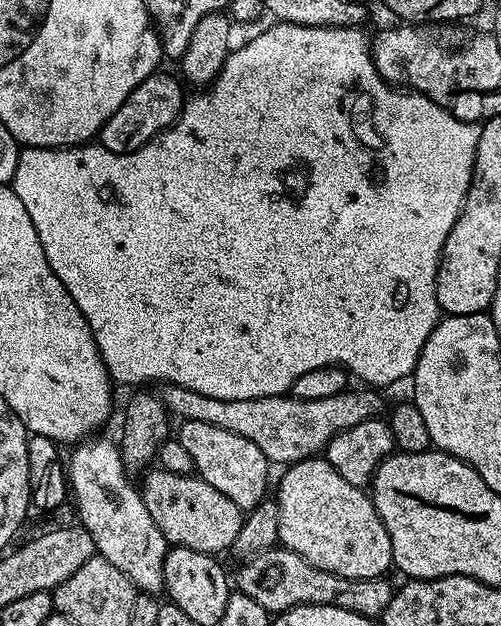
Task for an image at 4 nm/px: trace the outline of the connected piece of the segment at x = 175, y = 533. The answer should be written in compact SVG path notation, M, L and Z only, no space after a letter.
M163 469L155 470L149 470L143 476L144 485L139 490L151 520L161 529L165 541L172 547L198 549L198 553L207 555L219 556L220 551L227 552L234 537L238 537L238 529L242 529L245 512L234 505L230 497L218 493L214 485L195 474L179 475Z

